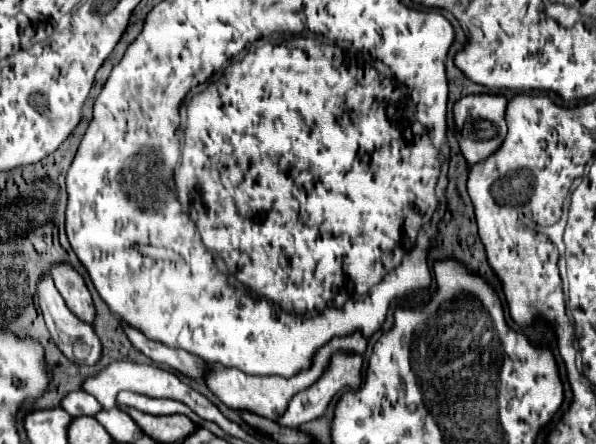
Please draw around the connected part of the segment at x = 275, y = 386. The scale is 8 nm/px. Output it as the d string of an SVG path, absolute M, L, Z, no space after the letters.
M356 330L352 334L346 336L338 336L332 338L326 346L322 346L314 358L312 358L312 366L298 372L294 378L282 378L282 376L246 376L236 368L226 368L222 364L208 364L206 362L206 374L204 374L204 384L210 388L210 392L214 392L228 408L232 410L250 410L256 412L260 416L266 416L270 420L276 420L278 414L284 414L290 398L306 388L312 386L312 382L318 380L318 374L322 374L322 370L326 368L326 360L330 360L330 354L334 354L334 350L358 350L358 354L362 354L366 350L366 338Z

